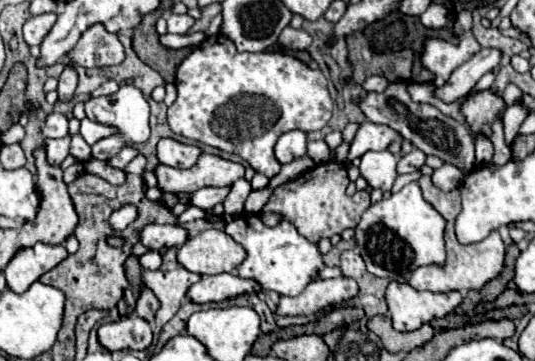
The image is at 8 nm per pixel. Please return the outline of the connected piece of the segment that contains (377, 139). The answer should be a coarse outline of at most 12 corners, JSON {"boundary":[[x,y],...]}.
{"boundary":[[365,121],[351,143],[349,161],[387,149],[399,133]]}

